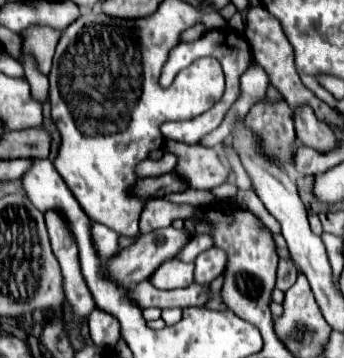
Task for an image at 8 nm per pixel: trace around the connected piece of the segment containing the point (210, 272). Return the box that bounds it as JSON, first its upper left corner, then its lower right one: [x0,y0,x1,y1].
[194,247,228,283]

